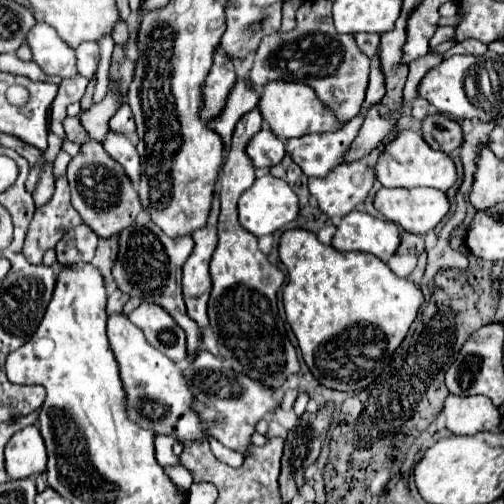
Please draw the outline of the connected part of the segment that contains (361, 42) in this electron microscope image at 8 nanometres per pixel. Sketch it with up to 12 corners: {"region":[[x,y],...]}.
{"region":[[355,34],[361,52],[373,58],[379,50],[379,34]]}

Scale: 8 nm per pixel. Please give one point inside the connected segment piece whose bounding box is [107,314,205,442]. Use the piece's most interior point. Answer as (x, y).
(158, 399)

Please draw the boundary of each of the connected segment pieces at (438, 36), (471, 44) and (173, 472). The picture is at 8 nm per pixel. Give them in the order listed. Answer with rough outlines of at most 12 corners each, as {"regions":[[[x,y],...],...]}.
{"regions":[[[453,26],[437,28],[429,46],[435,48],[455,34]],[[477,40],[453,44],[443,58],[455,54],[485,54],[487,46]],[[181,466],[165,468],[165,474],[185,492],[191,488],[193,478]]]}

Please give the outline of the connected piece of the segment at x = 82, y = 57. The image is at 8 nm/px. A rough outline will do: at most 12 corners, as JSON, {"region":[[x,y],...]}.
{"region":[[83,42],[77,50],[79,74],[93,80],[101,60],[97,42]]}

